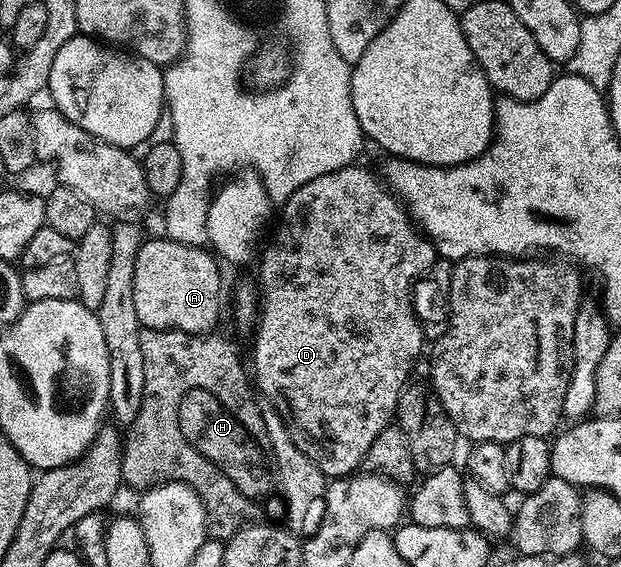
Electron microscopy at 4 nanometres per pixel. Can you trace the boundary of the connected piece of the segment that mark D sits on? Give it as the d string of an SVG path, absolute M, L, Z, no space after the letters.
M348 166L341 170L333 170L329 174L321 174L321 178L313 178L313 182L305 182L305 186L301 186L301 190L297 190L292 196L284 202L281 206L283 212L279 216L279 225L275 228L275 237L267 244L267 249L263 252L263 257L258 257L259 262L259 280L257 279L257 288L261 293L261 303L257 313L257 327L255 332L255 374L253 370L253 384L257 389L258 395L270 407L274 408L279 413L279 417L285 422L285 426L289 430L289 438L293 442L293 446L297 446L297 450L301 450L301 454L305 454L305 458L313 458L315 465L324 472L329 478L338 478L341 476L352 475L356 471L355 468L364 463L367 459L367 451L369 446L373 446L373 438L377 438L377 434L381 434L381 430L385 430L388 424L392 423L395 416L395 408L399 404L399 393L403 391L405 385L408 383L407 371L411 368L411 360L415 360L419 356L419 351L422 350L423 344L425 345L425 337L421 326L415 317L415 311L411 305L411 287L415 285L415 279L422 274L425 270L429 270L429 266L437 258L437 253L430 240L426 235L417 227L414 220L411 219L406 207L401 203L398 196L387 187L386 183L378 175L375 176L367 168L359 168L360 166Z

